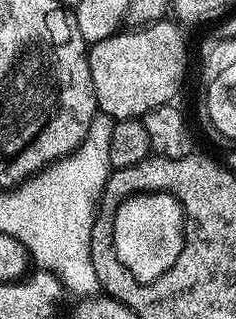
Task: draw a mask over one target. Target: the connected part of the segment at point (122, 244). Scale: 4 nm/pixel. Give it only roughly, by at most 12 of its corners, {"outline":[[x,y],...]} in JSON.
{"outline":[[139,191],[115,215],[119,263],[146,285],[179,259],[185,212]]}

